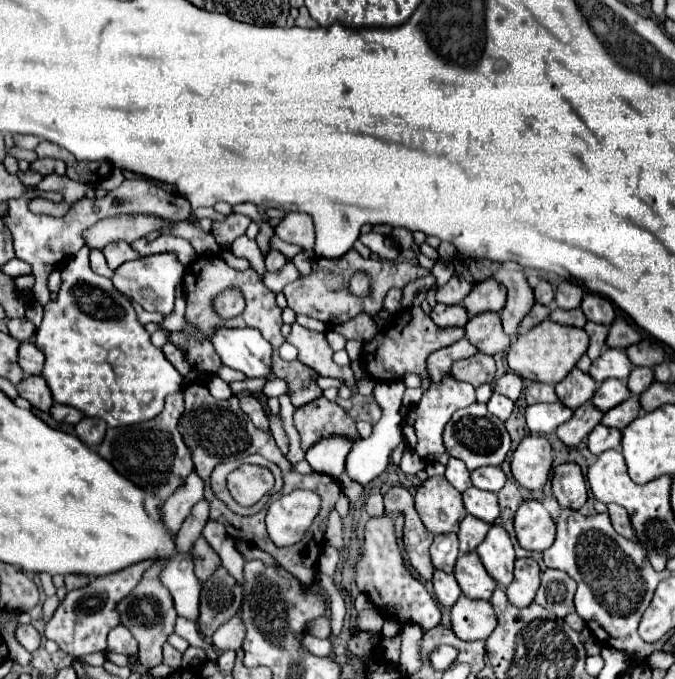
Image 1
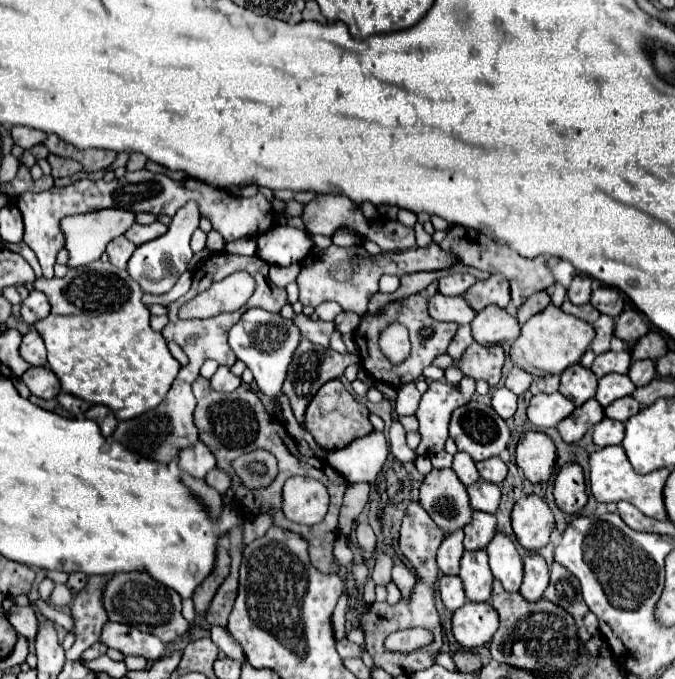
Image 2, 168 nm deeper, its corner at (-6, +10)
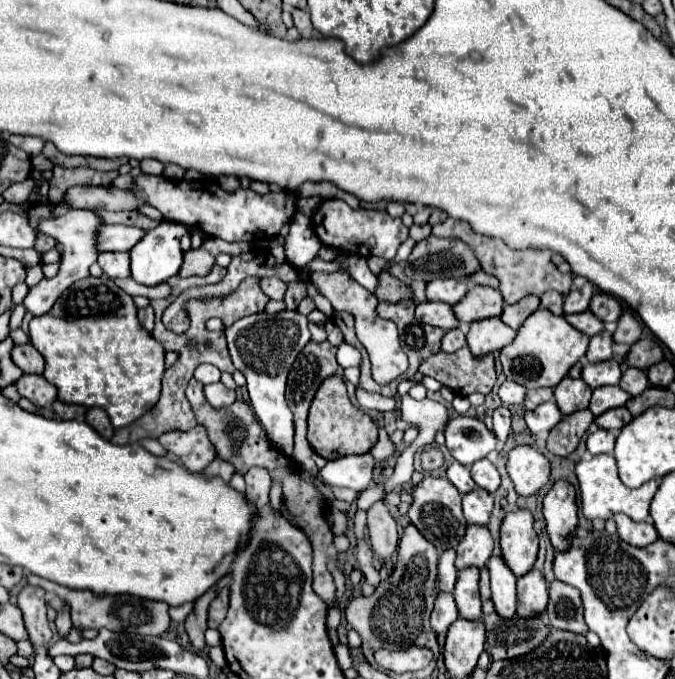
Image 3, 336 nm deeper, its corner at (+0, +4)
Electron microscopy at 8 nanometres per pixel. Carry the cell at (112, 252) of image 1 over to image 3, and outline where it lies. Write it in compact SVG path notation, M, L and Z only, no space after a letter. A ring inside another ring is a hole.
M101 252L97 262L109 278L129 276L129 254L127 252Z

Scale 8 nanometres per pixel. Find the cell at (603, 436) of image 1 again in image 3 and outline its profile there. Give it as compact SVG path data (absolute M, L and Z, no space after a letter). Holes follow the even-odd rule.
M593 428L587 436L587 450L591 454L611 454L613 446L615 446L615 438L617 434L611 430L603 430L603 428Z

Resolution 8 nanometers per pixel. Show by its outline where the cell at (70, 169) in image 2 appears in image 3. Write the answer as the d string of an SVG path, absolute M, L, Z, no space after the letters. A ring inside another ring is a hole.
M53 168L53 178L49 182L49 202L61 200L67 188L75 184L89 184L89 186L111 186L117 172L97 172L93 168Z

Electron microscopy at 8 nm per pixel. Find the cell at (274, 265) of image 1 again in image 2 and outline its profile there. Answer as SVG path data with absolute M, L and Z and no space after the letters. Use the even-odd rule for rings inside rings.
M277 224L269 232L257 236L257 256L267 264L295 264L303 262L311 252L313 240L309 232Z

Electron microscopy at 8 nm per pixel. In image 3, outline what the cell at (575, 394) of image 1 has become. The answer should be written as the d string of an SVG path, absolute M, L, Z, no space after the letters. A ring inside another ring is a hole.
M565 376L555 386L555 402L563 414L585 410L589 406L589 398L591 398L591 388L581 378L575 380Z

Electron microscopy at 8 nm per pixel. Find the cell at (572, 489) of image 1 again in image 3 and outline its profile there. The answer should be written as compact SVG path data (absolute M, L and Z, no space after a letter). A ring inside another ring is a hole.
M557 480L543 498L543 516L555 550L565 550L577 528L575 488L567 480Z

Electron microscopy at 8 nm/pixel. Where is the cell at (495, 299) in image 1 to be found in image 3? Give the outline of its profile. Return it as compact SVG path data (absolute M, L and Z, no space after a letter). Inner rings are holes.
M473 286L461 302L453 306L455 316L463 324L471 324L475 320L499 316L503 312L503 296L497 288L489 286Z

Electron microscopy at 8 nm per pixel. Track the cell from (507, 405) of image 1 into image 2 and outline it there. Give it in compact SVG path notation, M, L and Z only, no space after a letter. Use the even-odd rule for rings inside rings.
M497 388L493 392L493 400L491 400L491 406L495 408L495 412L505 420L509 422L517 410L517 396L513 392L509 392L507 388Z

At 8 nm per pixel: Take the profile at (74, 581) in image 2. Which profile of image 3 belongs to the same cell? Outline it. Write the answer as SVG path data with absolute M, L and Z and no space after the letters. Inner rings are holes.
M65 604L59 614L57 614L57 620L55 620L55 628L59 630L61 636L65 636L69 630L71 630L71 618L69 618L69 604Z

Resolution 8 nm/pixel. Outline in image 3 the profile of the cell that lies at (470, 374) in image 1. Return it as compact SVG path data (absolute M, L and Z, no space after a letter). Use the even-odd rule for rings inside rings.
M467 346L455 354L437 352L435 356L421 362L419 372L423 376L435 378L461 396L469 396L471 392L489 394L495 384L493 354L477 358Z

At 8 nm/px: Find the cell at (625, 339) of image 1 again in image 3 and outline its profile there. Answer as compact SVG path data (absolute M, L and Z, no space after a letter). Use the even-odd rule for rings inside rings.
M623 312L621 318L617 320L617 330L613 334L613 340L631 346L631 344L635 344L639 340L639 336L641 336L639 320L631 312Z

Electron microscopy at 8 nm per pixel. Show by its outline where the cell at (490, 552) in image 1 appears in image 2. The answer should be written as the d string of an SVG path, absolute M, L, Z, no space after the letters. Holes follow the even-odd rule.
M497 532L487 546L487 554L491 572L501 580L503 588L507 588L507 592L519 592L523 580L523 560L515 544L507 536L503 536L503 532Z

